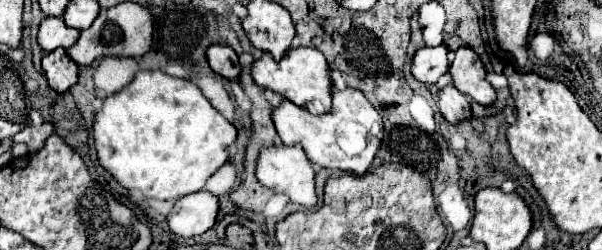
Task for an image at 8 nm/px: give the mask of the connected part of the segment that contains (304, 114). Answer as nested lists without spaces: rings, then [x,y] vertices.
[[[334,88],[330,114],[314,116],[304,106],[296,106],[284,100],[278,108],[274,108],[272,118],[282,142],[286,146],[300,144],[306,150],[312,164],[322,168],[338,168],[358,176],[362,176],[370,168],[384,138],[380,114],[366,100],[366,96],[354,88],[346,88],[346,90]]]

